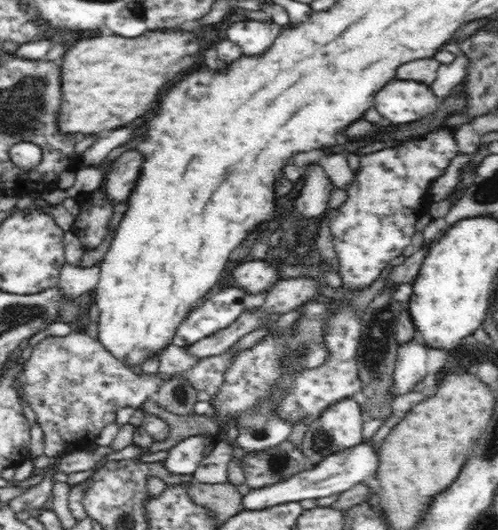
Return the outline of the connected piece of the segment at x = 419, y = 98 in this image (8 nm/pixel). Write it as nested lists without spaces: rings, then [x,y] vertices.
[[[393,80],[379,96],[375,108],[393,124],[407,124],[435,112],[440,98],[425,83],[413,80]]]

